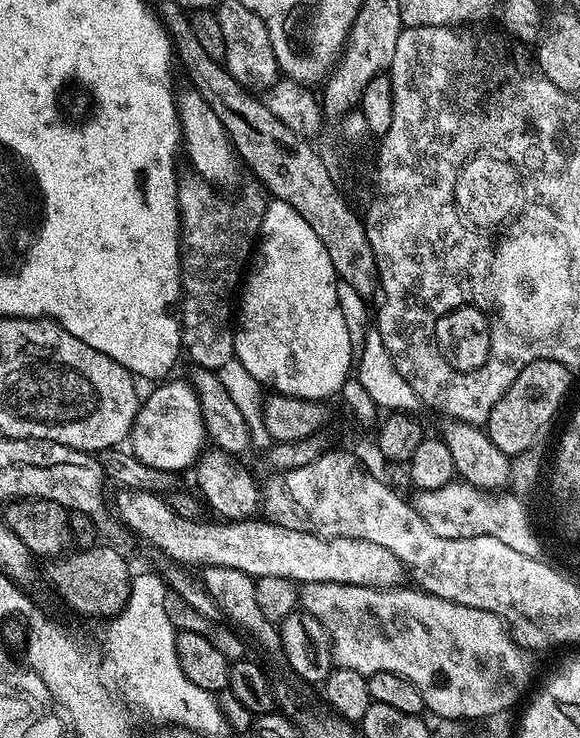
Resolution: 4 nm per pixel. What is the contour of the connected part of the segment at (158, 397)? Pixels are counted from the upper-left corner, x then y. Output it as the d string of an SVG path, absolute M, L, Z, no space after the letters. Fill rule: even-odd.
M172 379L157 383L153 387L157 388L143 397L130 433L132 455L137 456L147 468L155 468L161 474L191 469L206 448L202 407L196 392L187 379Z

